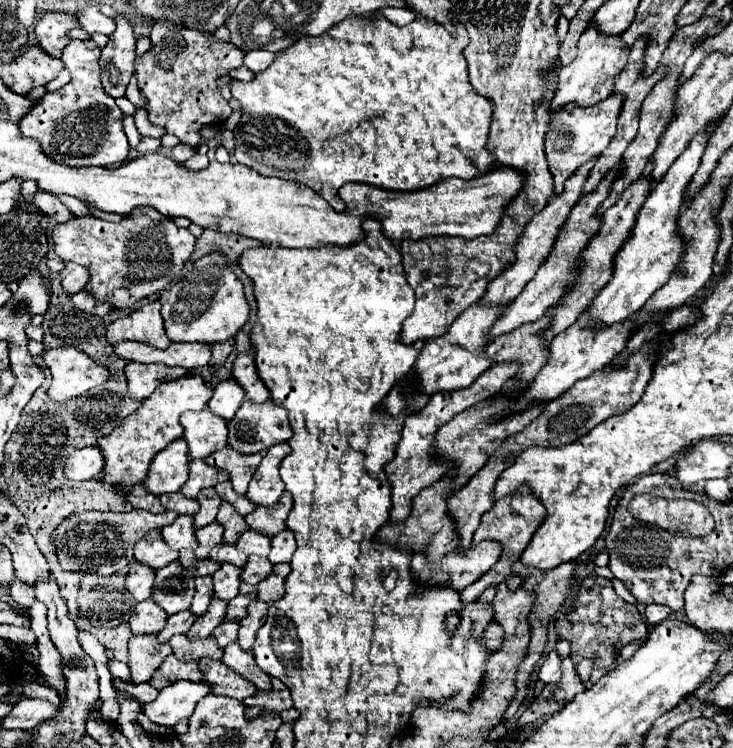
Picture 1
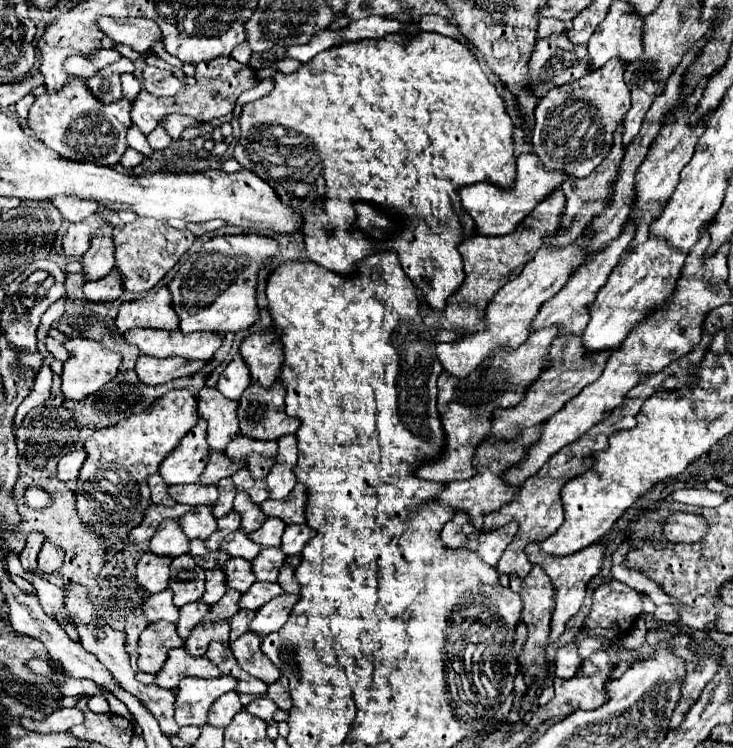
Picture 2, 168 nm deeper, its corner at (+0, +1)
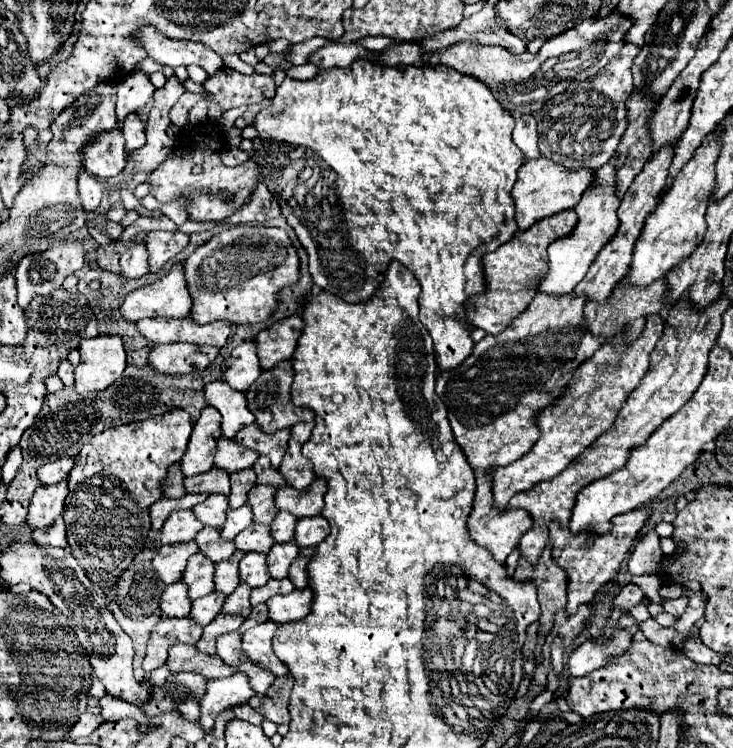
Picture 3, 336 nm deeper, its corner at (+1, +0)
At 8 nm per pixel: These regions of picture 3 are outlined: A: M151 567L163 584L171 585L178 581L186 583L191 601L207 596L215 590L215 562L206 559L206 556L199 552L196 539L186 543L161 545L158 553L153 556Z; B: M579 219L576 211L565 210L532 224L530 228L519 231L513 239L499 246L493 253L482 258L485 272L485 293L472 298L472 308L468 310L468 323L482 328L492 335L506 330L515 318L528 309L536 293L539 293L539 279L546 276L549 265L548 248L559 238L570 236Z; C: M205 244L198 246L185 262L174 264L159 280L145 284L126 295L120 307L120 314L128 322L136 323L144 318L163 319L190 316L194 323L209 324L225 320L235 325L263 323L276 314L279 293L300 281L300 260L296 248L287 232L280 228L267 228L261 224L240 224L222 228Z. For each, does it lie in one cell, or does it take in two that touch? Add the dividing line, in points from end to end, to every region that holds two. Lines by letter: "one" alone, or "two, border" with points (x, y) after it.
A: two, border (198, 550), (187, 560), (180, 578), (181, 580)
B: one
C: two, border (185, 262), (183, 266), (184, 277), (192, 300), (189, 315)

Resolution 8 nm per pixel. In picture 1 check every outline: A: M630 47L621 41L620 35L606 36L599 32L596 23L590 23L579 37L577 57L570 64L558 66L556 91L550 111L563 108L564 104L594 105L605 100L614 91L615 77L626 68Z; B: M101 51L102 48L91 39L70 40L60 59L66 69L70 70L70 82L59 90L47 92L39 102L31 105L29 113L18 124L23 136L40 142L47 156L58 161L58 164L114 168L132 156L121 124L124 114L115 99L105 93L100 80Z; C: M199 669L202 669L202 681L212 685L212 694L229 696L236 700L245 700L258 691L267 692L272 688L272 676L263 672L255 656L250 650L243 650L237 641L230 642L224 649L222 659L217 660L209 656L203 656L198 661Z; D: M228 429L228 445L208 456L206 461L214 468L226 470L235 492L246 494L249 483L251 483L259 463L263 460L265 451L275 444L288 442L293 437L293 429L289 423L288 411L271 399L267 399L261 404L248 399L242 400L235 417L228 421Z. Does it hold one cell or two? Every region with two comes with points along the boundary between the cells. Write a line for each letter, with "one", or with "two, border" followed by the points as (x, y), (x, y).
A: one
B: one
C: two, border (221, 661), (235, 671), (238, 671), (258, 690)
D: two, border (227, 445), (243, 453), (264, 452)

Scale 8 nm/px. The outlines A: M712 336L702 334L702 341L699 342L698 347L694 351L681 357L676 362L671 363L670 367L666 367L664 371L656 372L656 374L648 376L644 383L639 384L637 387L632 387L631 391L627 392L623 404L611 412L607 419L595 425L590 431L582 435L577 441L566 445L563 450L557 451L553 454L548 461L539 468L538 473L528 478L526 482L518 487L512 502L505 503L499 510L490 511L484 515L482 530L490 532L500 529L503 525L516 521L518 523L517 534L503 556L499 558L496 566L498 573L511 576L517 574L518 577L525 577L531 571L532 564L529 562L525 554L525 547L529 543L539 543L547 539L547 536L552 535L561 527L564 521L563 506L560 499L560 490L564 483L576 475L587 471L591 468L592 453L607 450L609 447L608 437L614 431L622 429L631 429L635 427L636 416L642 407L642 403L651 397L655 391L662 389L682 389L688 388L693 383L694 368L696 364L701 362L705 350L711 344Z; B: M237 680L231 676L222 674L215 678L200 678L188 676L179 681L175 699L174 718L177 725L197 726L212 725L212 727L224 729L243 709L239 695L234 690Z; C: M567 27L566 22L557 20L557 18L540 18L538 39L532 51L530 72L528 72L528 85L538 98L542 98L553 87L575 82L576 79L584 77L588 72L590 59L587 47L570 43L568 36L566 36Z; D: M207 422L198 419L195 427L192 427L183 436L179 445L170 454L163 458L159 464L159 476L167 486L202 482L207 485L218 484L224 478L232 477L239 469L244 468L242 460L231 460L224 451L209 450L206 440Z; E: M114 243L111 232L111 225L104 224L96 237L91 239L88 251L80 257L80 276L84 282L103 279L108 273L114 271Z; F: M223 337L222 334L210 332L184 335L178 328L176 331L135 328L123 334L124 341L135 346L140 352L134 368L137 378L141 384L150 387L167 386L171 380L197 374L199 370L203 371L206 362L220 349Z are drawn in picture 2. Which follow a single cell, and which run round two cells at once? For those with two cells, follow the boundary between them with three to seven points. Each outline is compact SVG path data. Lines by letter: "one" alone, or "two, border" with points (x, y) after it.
A: one
B: two, border (233, 690), (223, 692), (210, 705), (206, 716), (207, 723)
C: two, border (565, 32), (551, 35), (538, 38)
D: two, border (209, 450), (205, 466), (200, 474), (200, 481)
E: one
F: two, border (140, 354), (160, 358), (176, 355), (188, 360), (203, 360), (205, 362)

